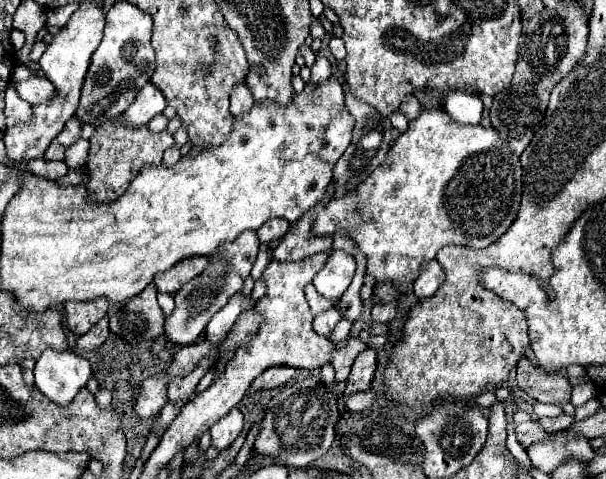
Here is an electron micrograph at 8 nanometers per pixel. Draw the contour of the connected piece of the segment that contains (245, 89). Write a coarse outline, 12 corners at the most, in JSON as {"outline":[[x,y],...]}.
{"outline":[[245,82],[231,92],[231,114],[239,116],[253,106]]}

